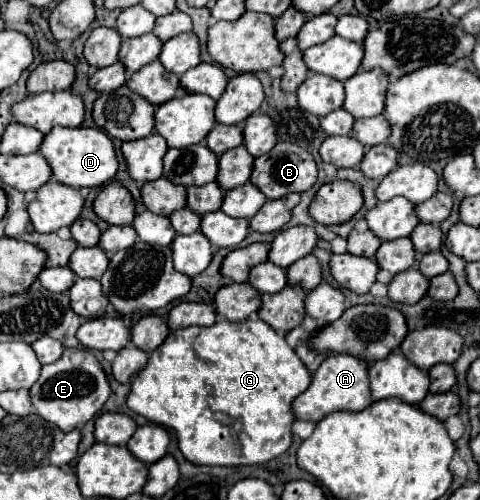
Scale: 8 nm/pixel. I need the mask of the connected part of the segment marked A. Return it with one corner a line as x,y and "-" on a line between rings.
327,355
327,359
315,371
311,385
305,393
295,397
293,401
293,415
297,421
311,421
317,423
329,413
335,411
359,411
369,407
373,401
369,397
369,379
367,379
367,365
351,355

